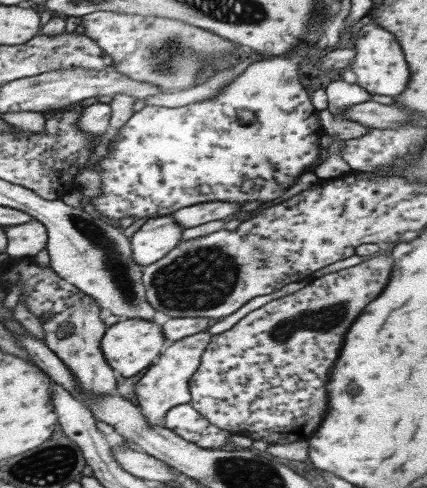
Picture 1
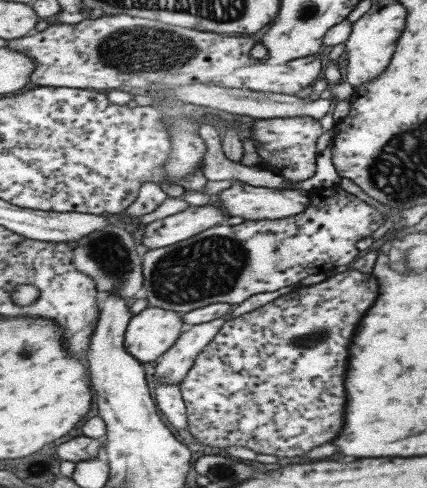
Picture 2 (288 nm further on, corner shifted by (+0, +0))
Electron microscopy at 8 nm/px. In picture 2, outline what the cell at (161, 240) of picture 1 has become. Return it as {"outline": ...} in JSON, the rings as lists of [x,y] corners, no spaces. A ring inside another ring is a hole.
{"outline":[[[203,206],[203,208],[187,208],[183,212],[171,214],[161,220],[153,220],[143,230],[143,246],[149,250],[165,248],[175,242],[187,240],[207,228],[219,226],[227,220],[225,210],[217,206]]]}

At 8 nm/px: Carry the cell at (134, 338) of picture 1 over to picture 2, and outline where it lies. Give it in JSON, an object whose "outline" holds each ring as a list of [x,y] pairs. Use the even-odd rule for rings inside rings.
{"outline":[[[145,308],[129,318],[129,326],[123,334],[123,348],[141,364],[155,362],[163,356],[175,340],[181,336],[183,316],[171,310]]]}

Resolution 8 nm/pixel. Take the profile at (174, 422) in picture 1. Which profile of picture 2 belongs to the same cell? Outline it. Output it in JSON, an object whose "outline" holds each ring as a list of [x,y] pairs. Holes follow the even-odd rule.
{"outline":[[[157,386],[155,388],[155,406],[177,430],[189,430],[187,408],[179,386]]]}

